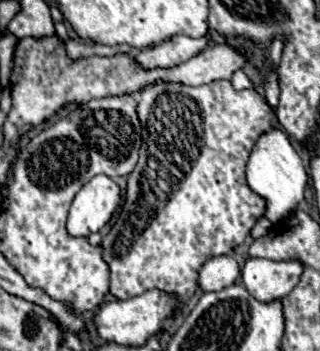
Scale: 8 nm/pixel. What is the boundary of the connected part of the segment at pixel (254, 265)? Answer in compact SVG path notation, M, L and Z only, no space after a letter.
M248 258L242 270L244 288L262 302L280 300L292 292L302 274L298 262L272 262Z

